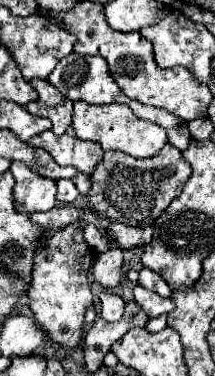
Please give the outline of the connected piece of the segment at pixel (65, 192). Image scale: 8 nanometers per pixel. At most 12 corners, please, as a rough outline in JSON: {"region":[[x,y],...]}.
{"region":[[71,179],[57,181],[57,201],[73,203],[79,195]]}

